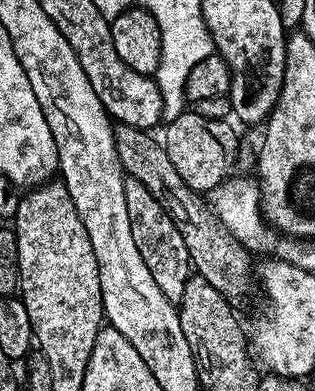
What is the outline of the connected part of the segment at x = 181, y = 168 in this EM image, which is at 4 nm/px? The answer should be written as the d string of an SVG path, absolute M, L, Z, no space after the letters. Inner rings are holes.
M186 112L178 116L178 120L167 123L163 127L163 130L165 129L164 138L162 137L164 151L170 156L170 164L174 164L178 176L186 180L190 189L197 192L211 192L233 173L232 165L235 164L236 153L240 150L235 128L237 129L231 121L210 120L195 112Z

